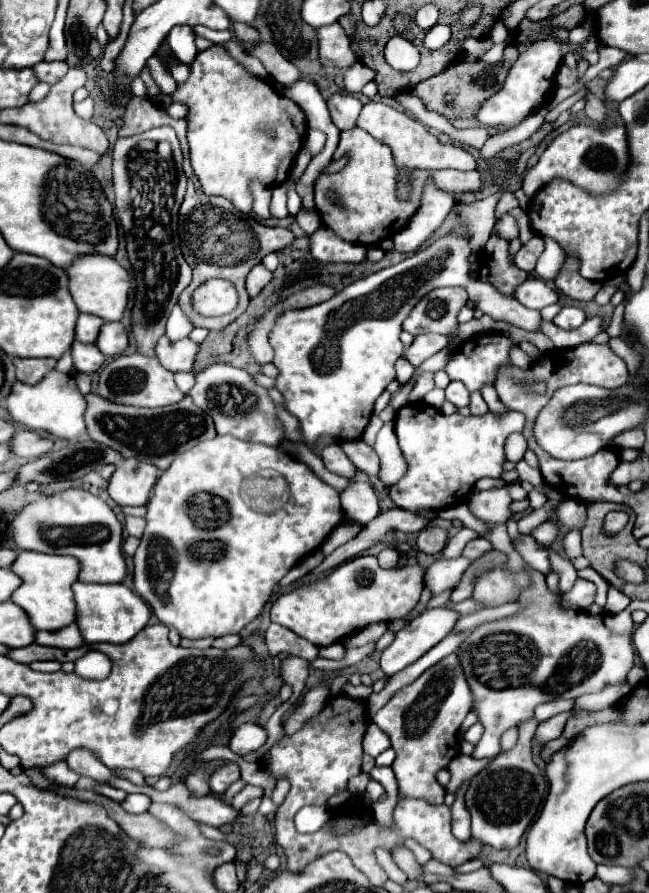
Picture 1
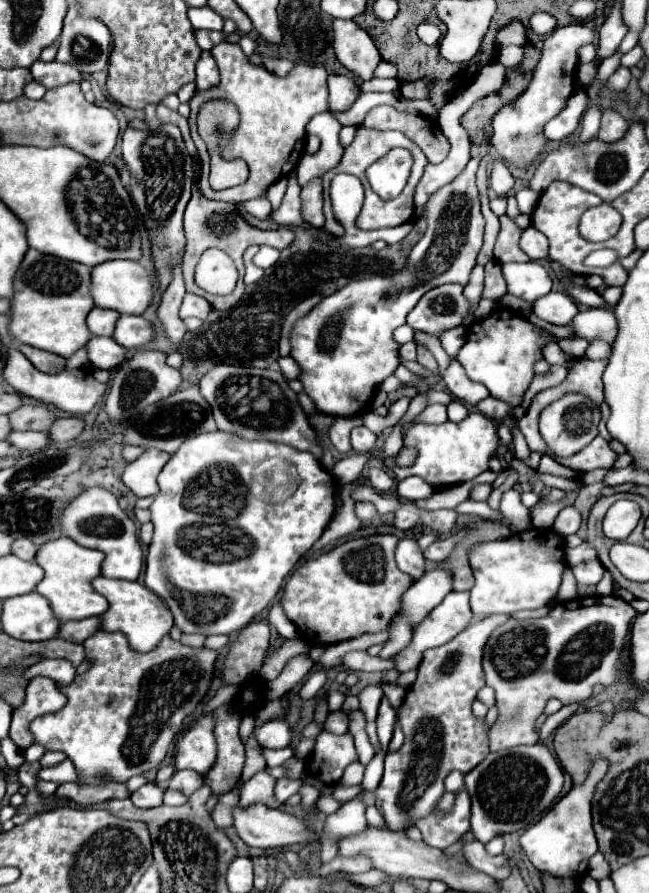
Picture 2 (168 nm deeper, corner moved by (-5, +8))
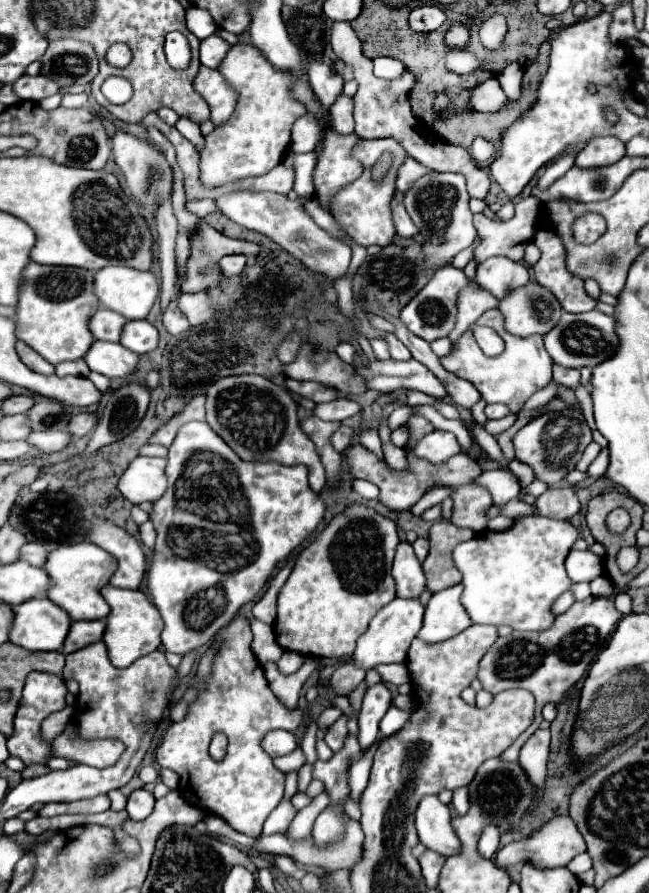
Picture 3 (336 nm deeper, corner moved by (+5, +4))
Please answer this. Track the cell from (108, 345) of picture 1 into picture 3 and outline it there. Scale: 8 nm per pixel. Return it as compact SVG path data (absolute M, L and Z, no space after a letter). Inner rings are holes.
M128 321L124 325L124 329L122 329L120 343L126 349L142 355L142 353L148 353L148 351L156 349L156 345L158 345L158 331L148 321Z

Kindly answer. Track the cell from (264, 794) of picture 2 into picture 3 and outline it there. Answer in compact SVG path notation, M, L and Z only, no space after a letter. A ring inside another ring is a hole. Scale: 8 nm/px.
M234 617L214 643L220 643L220 651L216 653L212 675L206 683L192 681L200 695L190 705L188 715L170 725L162 745L156 749L156 761L162 769L172 769L180 775L178 791L186 801L222 817L236 831L254 837L284 795L284 773L272 765L260 741L270 729L294 731L302 721L302 713L284 709L270 691L264 669L250 649L252 631L246 619ZM216 731L228 737L228 753L218 763L208 755L208 745Z

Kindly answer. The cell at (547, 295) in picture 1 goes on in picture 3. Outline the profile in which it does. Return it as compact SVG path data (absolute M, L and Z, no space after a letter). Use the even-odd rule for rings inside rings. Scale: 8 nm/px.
M490 257L478 263L476 281L490 291L496 299L506 297L508 291L520 289L530 283L530 273L524 263L510 261L506 257Z

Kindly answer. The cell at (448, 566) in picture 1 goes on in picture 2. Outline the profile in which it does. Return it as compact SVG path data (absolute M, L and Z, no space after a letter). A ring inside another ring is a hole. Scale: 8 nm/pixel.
M440 567L432 569L432 571L426 571L426 575L412 583L406 591L404 591L404 597L400 597L400 611L394 615L390 627L388 627L388 639L384 643L384 649L380 651L380 657L382 659L390 659L394 655L398 655L404 647L408 647L408 643L412 641L412 633L416 629L416 625L420 625L420 621L444 599L446 593L452 591L452 575Z

